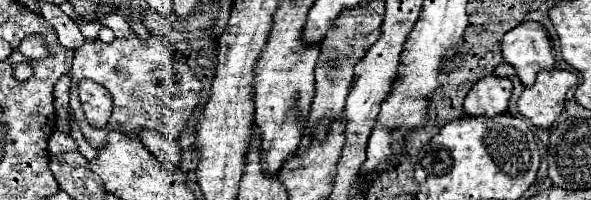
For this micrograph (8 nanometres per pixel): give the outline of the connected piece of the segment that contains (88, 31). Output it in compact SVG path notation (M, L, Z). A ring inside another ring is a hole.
M76 19L75 22L84 37L90 39L98 38L100 29L103 26L103 24L99 21L87 22Z

